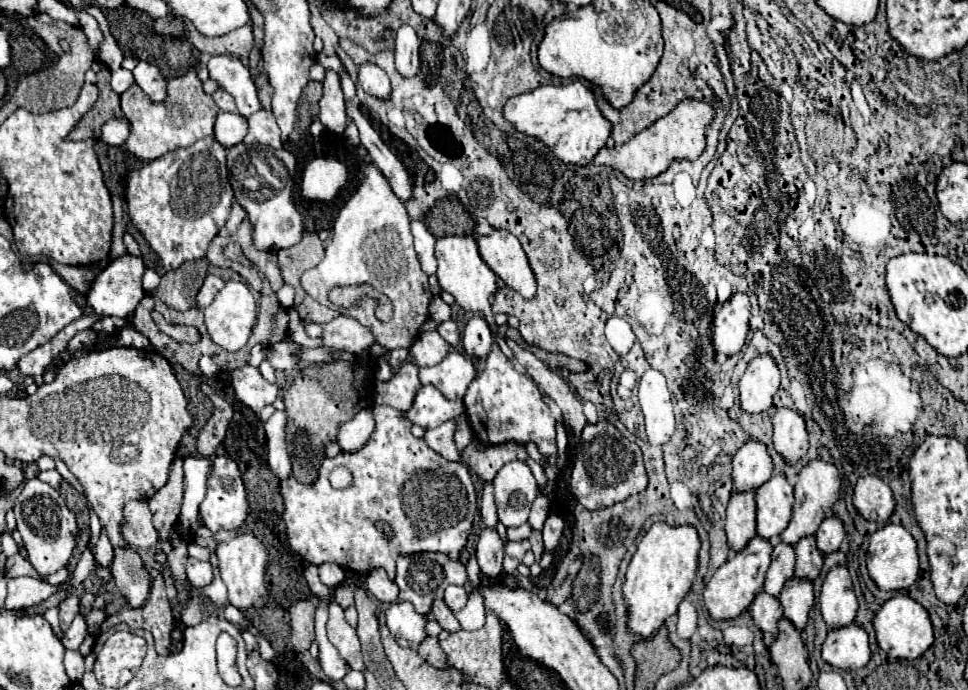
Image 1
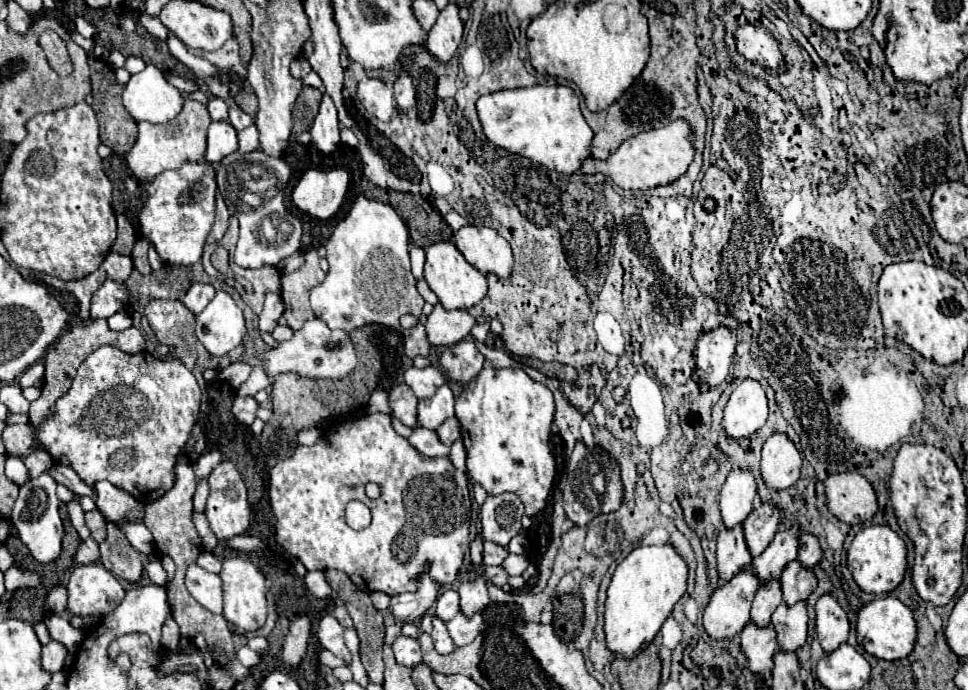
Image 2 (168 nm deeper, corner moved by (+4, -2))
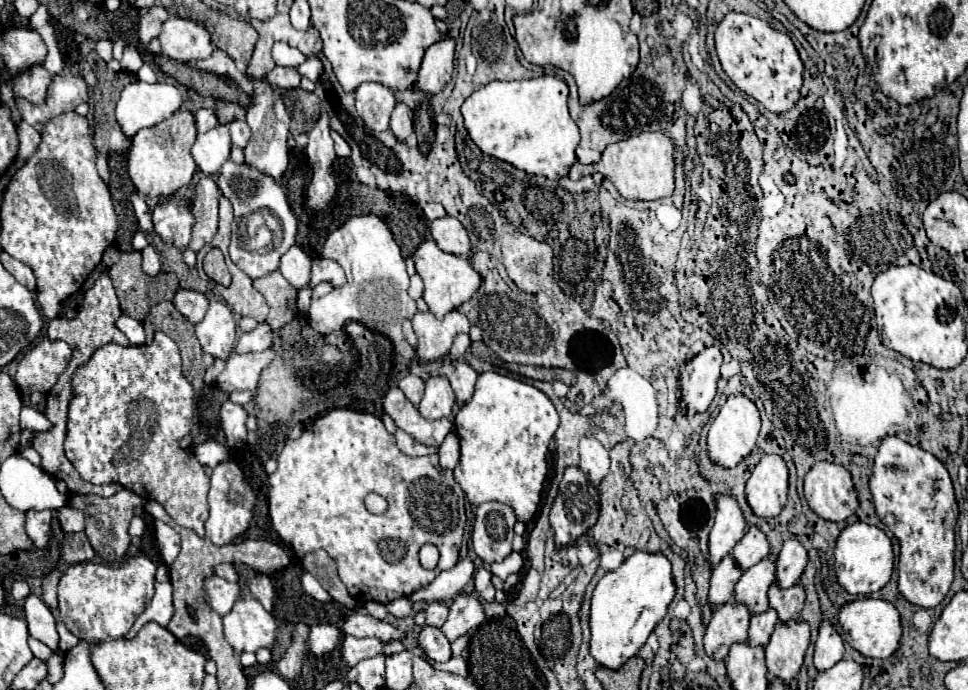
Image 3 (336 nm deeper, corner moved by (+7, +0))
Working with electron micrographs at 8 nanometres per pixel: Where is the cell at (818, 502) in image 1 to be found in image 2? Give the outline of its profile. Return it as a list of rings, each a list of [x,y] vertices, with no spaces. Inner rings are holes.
[[[797,527],[779,531],[775,539],[769,543],[769,547],[759,557],[753,559],[753,575],[759,579],[759,583],[779,579],[785,565],[797,559],[797,547],[799,547]]]

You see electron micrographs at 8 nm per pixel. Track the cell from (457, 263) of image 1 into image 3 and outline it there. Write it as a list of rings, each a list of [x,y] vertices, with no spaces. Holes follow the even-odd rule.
[[[426,239],[414,253],[414,263],[416,263],[416,273],[424,281],[424,301],[428,303],[430,311],[436,317],[444,317],[448,311],[458,309],[462,303],[470,301],[474,293],[480,287],[480,275],[474,271],[470,261],[456,257],[452,253],[444,253],[436,241]]]

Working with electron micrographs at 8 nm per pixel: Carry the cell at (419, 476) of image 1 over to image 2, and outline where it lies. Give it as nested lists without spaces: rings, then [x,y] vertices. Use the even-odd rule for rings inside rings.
[[[373,413],[373,415],[361,415],[357,419],[347,419],[347,421],[339,421],[335,425],[331,425],[329,429],[323,431],[323,435],[319,437],[319,441],[311,447],[305,447],[305,445],[299,445],[295,449],[295,453],[283,461],[279,461],[271,473],[269,473],[269,495],[271,495],[271,509],[273,509],[273,515],[275,515],[275,529],[277,529],[277,535],[275,535],[275,541],[287,551],[291,553],[293,557],[297,557],[309,571],[315,571],[315,569],[337,569],[337,571],[343,571],[351,577],[351,581],[361,589],[361,591],[381,591],[381,593],[387,593],[387,595],[399,595],[399,593],[405,593],[405,591],[417,591],[417,577],[421,573],[425,573],[425,567],[423,563],[425,561],[431,561],[431,569],[429,569],[429,575],[435,583],[439,585],[451,585],[457,577],[457,571],[461,569],[463,565],[463,557],[465,553],[469,551],[469,523],[471,523],[471,501],[469,501],[469,481],[467,481],[467,475],[459,469],[453,467],[453,463],[449,461],[449,457],[425,457],[425,455],[419,455],[419,451],[415,451],[415,447],[411,447],[411,443],[407,443],[405,437],[397,435],[391,427],[391,417],[383,415],[383,413]],[[367,483],[377,483],[379,489],[381,489],[381,497],[379,499],[369,499],[365,495],[365,485]],[[351,499],[357,499],[357,501],[363,501],[369,509],[371,509],[371,525],[363,531],[353,531],[349,529],[349,525],[345,523],[345,505],[351,501]]]

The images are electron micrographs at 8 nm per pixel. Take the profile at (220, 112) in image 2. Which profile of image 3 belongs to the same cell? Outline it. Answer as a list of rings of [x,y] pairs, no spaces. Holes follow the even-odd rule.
[[[202,107],[200,111],[196,111],[196,125],[198,125],[198,131],[200,131],[200,133],[216,127],[216,125],[218,125],[218,115],[216,115],[216,111],[214,111],[214,109],[206,109],[206,107]]]

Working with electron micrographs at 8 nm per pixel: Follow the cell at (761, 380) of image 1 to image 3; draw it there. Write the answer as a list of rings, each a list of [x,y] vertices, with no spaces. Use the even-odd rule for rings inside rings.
[[[730,395],[708,431],[710,459],[722,467],[734,467],[736,463],[740,463],[744,457],[750,455],[750,451],[754,449],[758,431],[760,431],[760,411],[754,405],[754,401],[750,401],[746,395]]]

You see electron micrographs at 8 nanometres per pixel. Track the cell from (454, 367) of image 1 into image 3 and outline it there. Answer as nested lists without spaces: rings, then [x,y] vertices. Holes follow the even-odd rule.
[[[408,373],[406,377],[400,379],[398,387],[404,391],[404,395],[406,395],[414,405],[420,403],[420,397],[422,397],[422,393],[424,393],[424,379]]]

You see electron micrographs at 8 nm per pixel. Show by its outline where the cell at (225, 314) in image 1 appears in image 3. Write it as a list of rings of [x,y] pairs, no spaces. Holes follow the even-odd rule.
[[[218,299],[210,301],[204,319],[196,325],[196,337],[206,353],[226,359],[236,343],[236,319],[232,309]]]

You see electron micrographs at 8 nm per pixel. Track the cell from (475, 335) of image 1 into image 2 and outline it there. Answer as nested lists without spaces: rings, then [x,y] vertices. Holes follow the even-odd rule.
[[[473,339],[459,341],[455,347],[445,349],[445,353],[439,357],[439,369],[447,377],[447,381],[455,383],[469,383],[473,381],[479,371],[483,369],[483,355],[479,355]]]

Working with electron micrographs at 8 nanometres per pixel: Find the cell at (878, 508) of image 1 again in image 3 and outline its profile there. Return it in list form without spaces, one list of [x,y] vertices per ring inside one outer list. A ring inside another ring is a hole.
[[[828,461],[816,463],[806,473],[804,495],[810,509],[826,521],[846,521],[860,507],[850,471]]]

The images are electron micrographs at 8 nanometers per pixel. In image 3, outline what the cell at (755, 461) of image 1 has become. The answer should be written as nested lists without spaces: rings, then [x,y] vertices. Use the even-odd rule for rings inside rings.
[[[720,495],[718,497],[718,511],[716,523],[710,531],[710,563],[718,565],[724,555],[728,555],[734,545],[746,533],[744,513],[734,495]]]

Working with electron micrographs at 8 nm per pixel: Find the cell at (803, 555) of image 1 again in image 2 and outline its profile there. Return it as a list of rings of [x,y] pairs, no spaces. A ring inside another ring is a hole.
[[[791,561],[785,567],[781,575],[781,591],[783,591],[783,601],[787,607],[799,601],[807,601],[807,597],[813,593],[815,587],[817,587],[817,579],[813,571],[799,567],[799,561]]]

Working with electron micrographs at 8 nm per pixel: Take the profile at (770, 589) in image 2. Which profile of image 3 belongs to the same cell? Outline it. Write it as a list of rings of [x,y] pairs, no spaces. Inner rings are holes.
[[[768,609],[764,613],[756,613],[756,617],[750,617],[750,645],[766,645],[770,641],[770,635],[774,631],[774,625],[778,623],[776,611]]]

